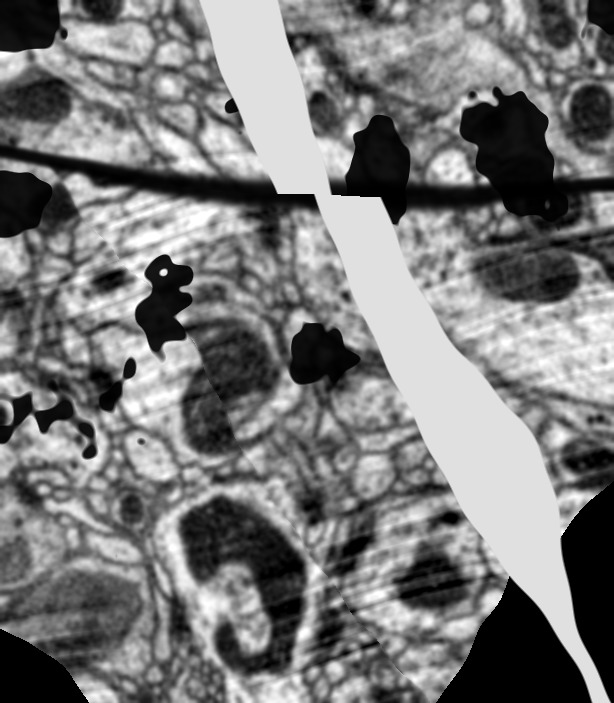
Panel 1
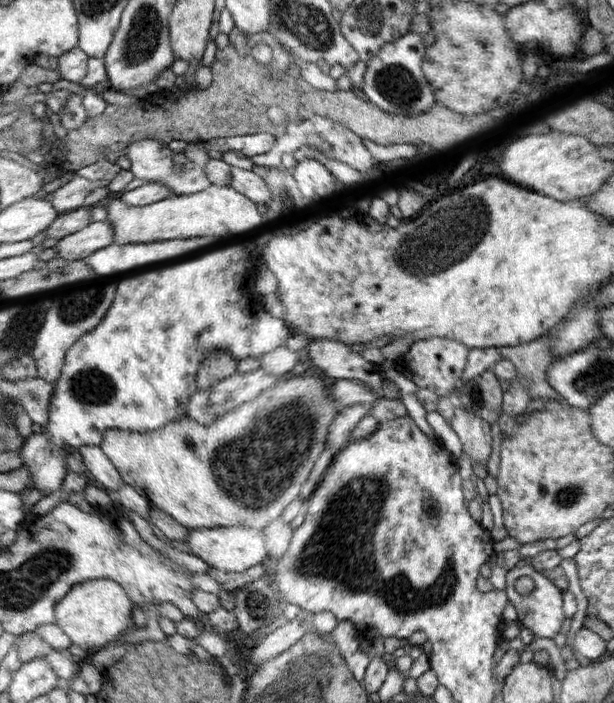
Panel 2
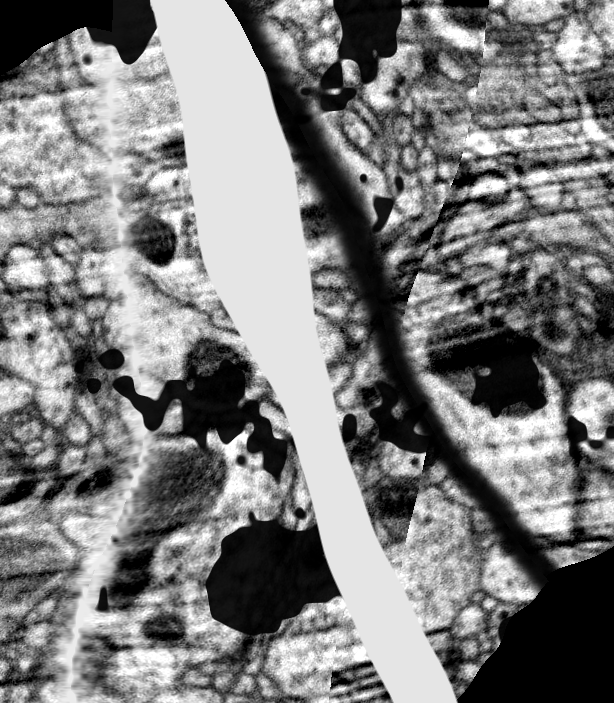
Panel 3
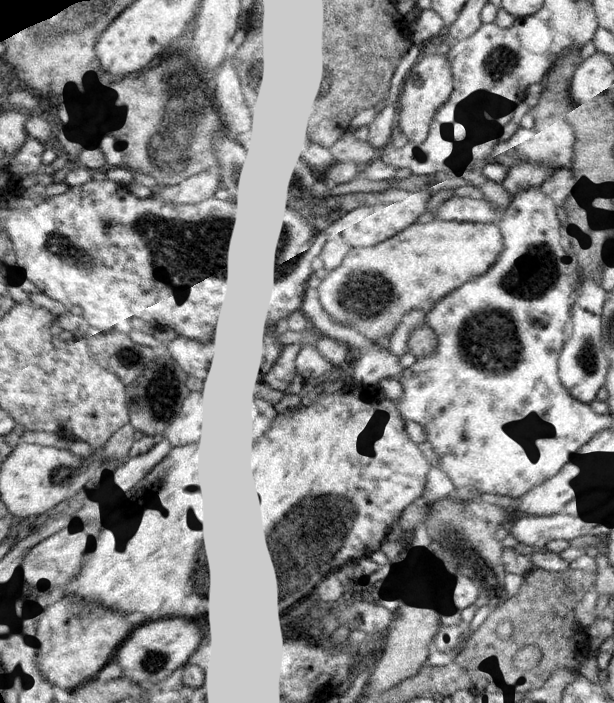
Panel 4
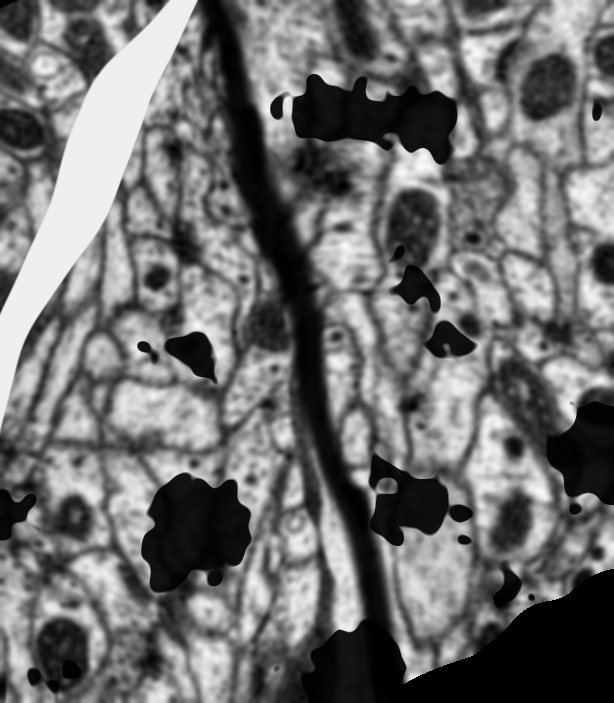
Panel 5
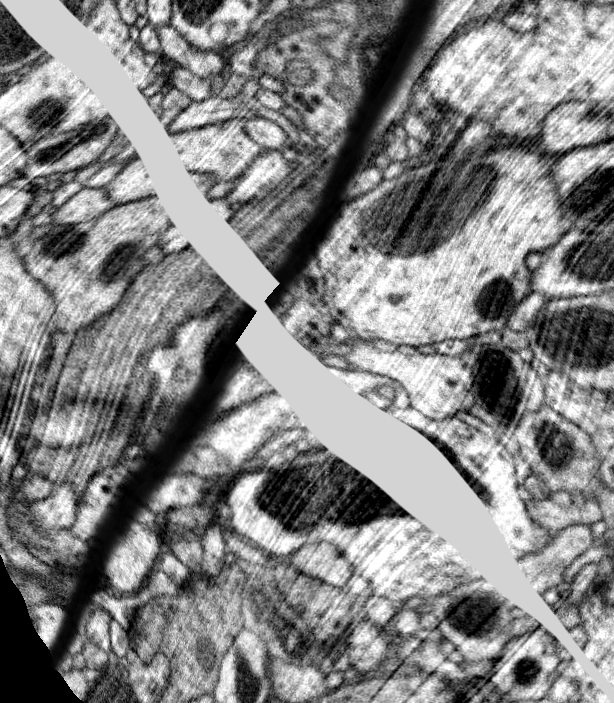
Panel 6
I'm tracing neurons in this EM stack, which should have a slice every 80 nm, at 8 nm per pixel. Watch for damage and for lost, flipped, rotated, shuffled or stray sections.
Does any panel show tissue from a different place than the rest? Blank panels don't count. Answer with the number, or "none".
5

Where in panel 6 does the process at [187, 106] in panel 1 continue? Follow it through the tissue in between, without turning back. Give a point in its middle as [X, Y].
[86, 206]

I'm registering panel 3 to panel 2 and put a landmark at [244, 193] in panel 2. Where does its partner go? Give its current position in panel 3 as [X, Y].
[401, 205]

